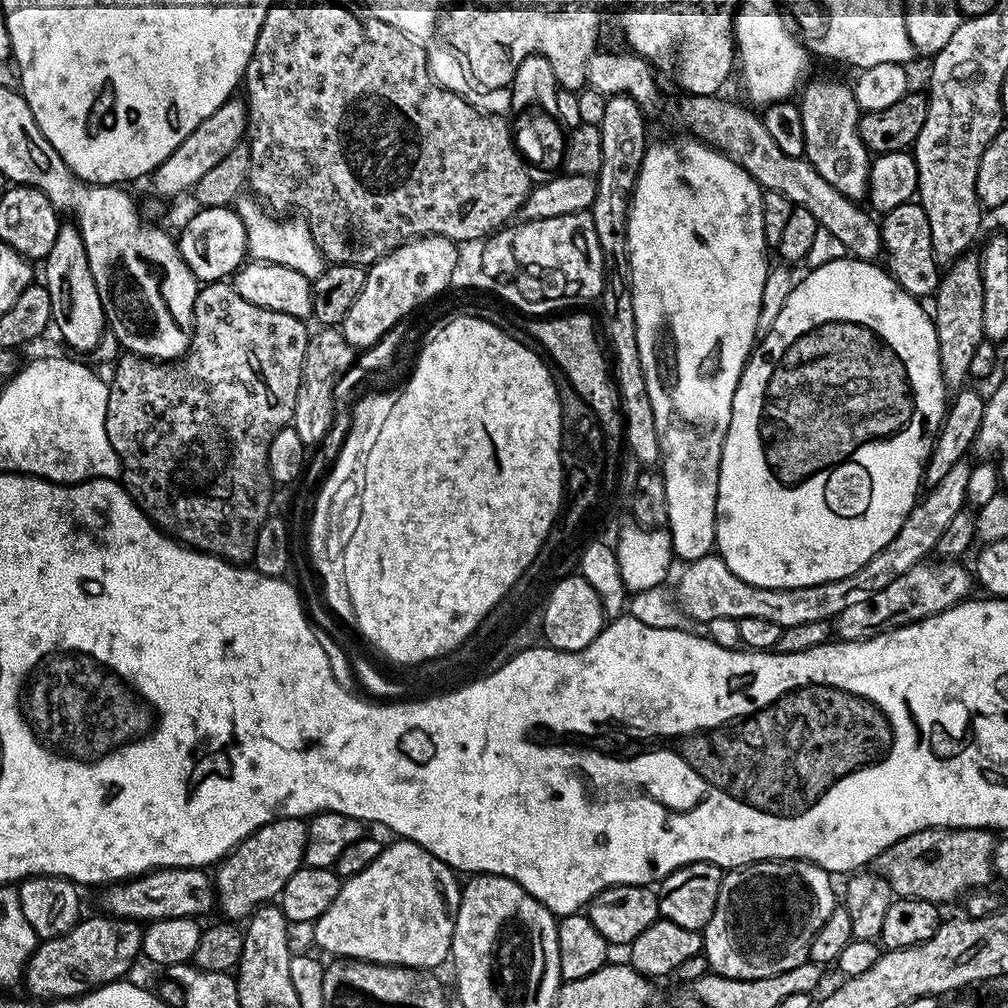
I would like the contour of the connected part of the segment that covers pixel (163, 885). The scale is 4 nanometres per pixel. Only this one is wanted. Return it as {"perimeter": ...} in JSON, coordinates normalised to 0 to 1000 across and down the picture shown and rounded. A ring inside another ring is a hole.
{"perimeter":[[[157,861],[134,869],[131,873],[120,873],[102,882],[102,904],[121,913],[150,915],[161,911],[199,911],[212,901],[212,877],[207,866],[197,861]]]}

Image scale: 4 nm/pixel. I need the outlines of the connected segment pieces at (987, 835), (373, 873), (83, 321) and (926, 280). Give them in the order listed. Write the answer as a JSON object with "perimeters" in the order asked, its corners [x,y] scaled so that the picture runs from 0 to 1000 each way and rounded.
{"perimeters":[[[[920,821],[911,823],[875,843],[867,854],[867,863],[885,880],[890,890],[902,893],[921,893],[924,897],[937,899],[939,893],[951,894],[957,887],[975,882],[986,873],[984,844],[988,842],[985,826],[978,821]]],[[[400,831],[390,832],[390,837],[378,840],[375,851],[371,851],[371,855],[367,855],[367,859],[363,859],[363,863],[359,863],[355,867],[344,870],[338,876],[335,883],[335,891],[331,891],[331,895],[327,895],[327,903],[323,903],[309,918],[308,924],[313,932],[313,937],[321,944],[326,944],[329,950],[344,950],[346,952],[368,952],[370,956],[398,956],[401,960],[424,960],[426,962],[436,961],[436,956],[445,951],[448,943],[448,928],[450,927],[450,915],[452,914],[452,901],[456,897],[457,878],[452,877],[454,872],[453,866],[445,861],[443,857],[438,856],[431,847],[427,847],[419,839],[415,839],[409,833]]],[[[61,221],[54,236],[54,248],[42,259],[42,281],[50,288],[52,321],[60,333],[75,351],[91,349],[105,333],[105,318],[101,308],[101,296],[97,296],[97,284],[93,284],[93,272],[89,272],[89,260],[85,256],[85,244],[79,235],[78,226],[70,221]]],[[[911,200],[887,204],[887,208],[876,211],[872,223],[874,238],[877,241],[877,250],[879,255],[881,254],[879,269],[889,277],[891,284],[895,284],[895,288],[899,288],[899,292],[910,296],[928,295],[929,286],[933,283],[935,264],[929,259],[927,240],[923,240],[923,219],[919,217],[919,208],[915,208],[915,204]]]]}

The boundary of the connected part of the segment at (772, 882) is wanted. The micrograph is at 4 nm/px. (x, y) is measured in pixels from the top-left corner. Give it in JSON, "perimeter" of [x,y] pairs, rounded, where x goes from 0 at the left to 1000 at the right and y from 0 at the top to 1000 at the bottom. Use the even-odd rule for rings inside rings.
{"perimeter":[[[749,853],[747,857],[739,857],[737,861],[719,864],[714,871],[712,895],[708,899],[708,907],[704,911],[704,915],[696,922],[698,930],[696,948],[697,951],[702,951],[702,956],[706,959],[703,961],[711,968],[747,972],[748,970],[764,970],[768,966],[776,966],[776,962],[788,962],[788,958],[803,955],[802,943],[808,927],[812,927],[812,923],[817,918],[819,911],[823,911],[823,907],[831,899],[831,885],[830,882],[829,885],[825,882],[825,873],[826,870],[818,861],[813,861],[812,858],[804,856],[803,853]]]}

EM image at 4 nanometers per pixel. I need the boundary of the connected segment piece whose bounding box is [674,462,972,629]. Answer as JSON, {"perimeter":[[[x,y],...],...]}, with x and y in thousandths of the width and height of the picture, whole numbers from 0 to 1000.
{"perimeter":[[[959,459],[948,460],[946,466],[942,466],[942,470],[938,470],[938,474],[922,487],[925,489],[921,493],[918,491],[906,502],[905,509],[899,514],[895,526],[891,526],[891,530],[887,530],[884,538],[875,546],[871,546],[871,550],[867,550],[867,554],[863,554],[863,558],[859,558],[859,562],[855,562],[855,565],[851,565],[839,573],[812,577],[808,581],[792,581],[791,583],[753,583],[742,579],[736,573],[732,573],[732,569],[728,569],[728,565],[724,565],[724,562],[720,562],[720,558],[714,551],[703,550],[689,553],[686,557],[688,560],[676,569],[675,580],[670,580],[669,583],[673,598],[678,603],[679,610],[687,617],[690,617],[690,615],[700,617],[704,613],[735,615],[743,611],[744,613],[761,613],[776,624],[784,621],[796,621],[796,617],[828,616],[829,611],[835,609],[835,605],[841,604],[847,597],[856,597],[858,593],[863,593],[863,589],[875,585],[875,581],[883,581],[883,577],[887,577],[887,573],[891,573],[891,569],[899,569],[899,565],[903,565],[908,560],[914,559],[918,554],[924,553],[928,549],[929,539],[938,529],[938,522],[945,517],[946,510],[957,507],[959,478],[962,477],[963,469],[964,465]]]}

